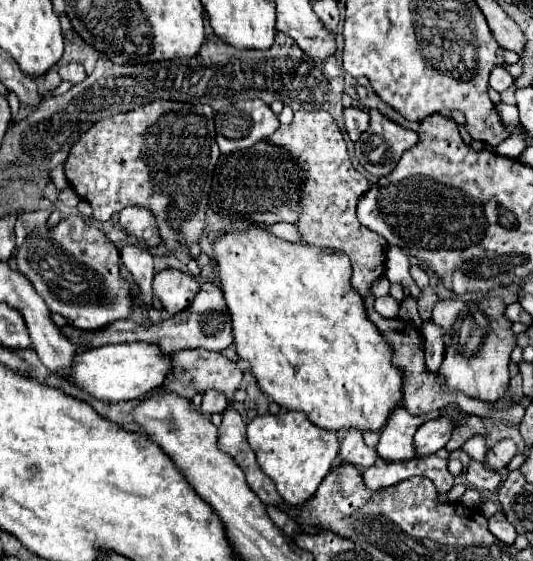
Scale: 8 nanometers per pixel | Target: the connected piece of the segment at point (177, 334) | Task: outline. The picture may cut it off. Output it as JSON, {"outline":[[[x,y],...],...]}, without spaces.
{"outline":[[[207,281],[201,285],[201,291],[197,293],[197,297],[193,299],[193,305],[189,305],[189,309],[183,309],[181,313],[175,313],[173,317],[169,317],[167,321],[159,323],[159,325],[151,325],[149,329],[141,327],[135,321],[113,321],[103,329],[97,331],[79,331],[73,325],[65,325],[61,327],[61,333],[65,333],[65,337],[69,337],[69,341],[73,341],[73,345],[77,347],[101,347],[107,343],[151,343],[157,345],[163,353],[171,353],[177,349],[209,349],[209,351],[223,351],[233,343],[233,333],[231,333],[231,319],[227,313],[227,307],[223,303],[223,295],[221,289],[217,285],[213,285],[213,281]]]}

